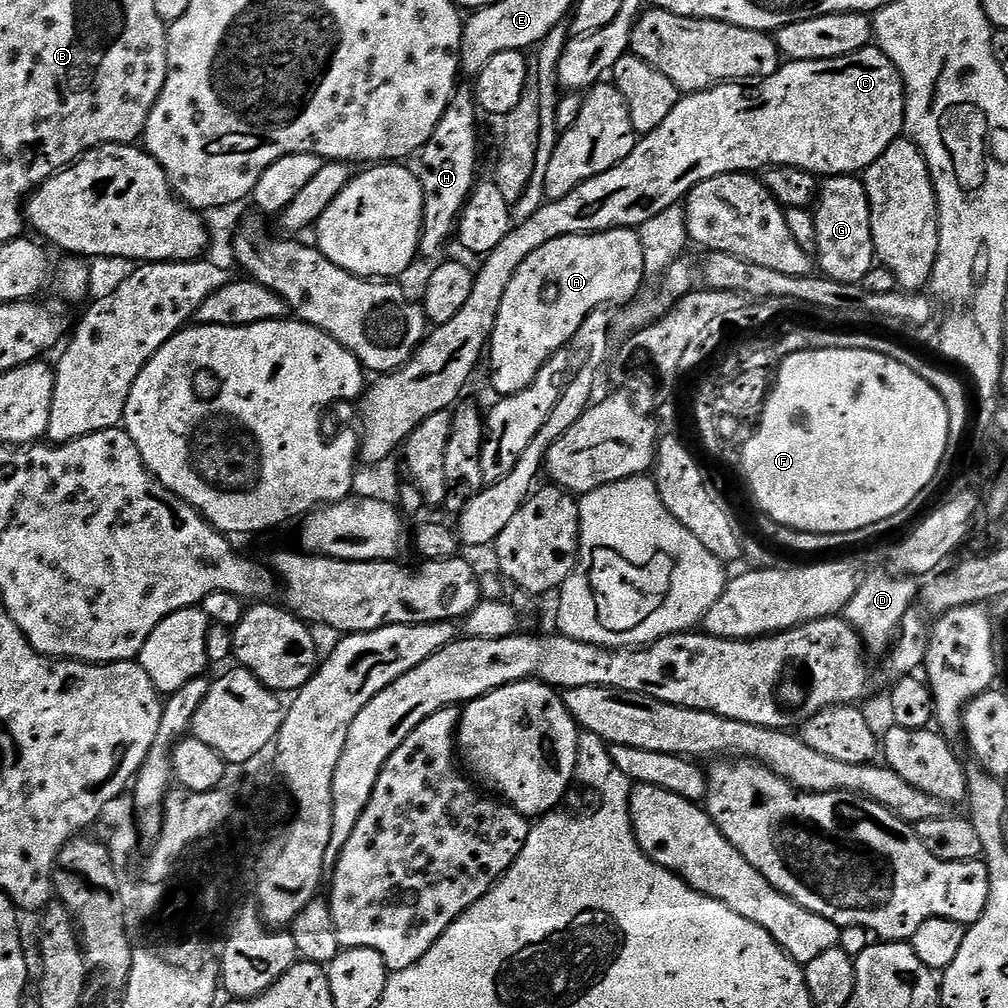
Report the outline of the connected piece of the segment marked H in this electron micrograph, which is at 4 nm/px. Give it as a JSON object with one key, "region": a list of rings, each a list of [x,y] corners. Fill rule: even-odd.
{"region":[[[458,90],[448,103],[434,134],[420,152],[422,170],[418,175],[423,188],[423,228],[419,253],[428,258],[436,255],[453,235],[455,226],[473,191],[478,176],[478,105],[471,91]]]}

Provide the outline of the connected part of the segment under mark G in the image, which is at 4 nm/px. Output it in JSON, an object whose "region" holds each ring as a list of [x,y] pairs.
{"region":[[[859,175],[829,176],[819,185],[814,205],[816,250],[820,268],[827,279],[843,284],[859,284],[877,263],[874,234],[870,222],[870,202]]]}

